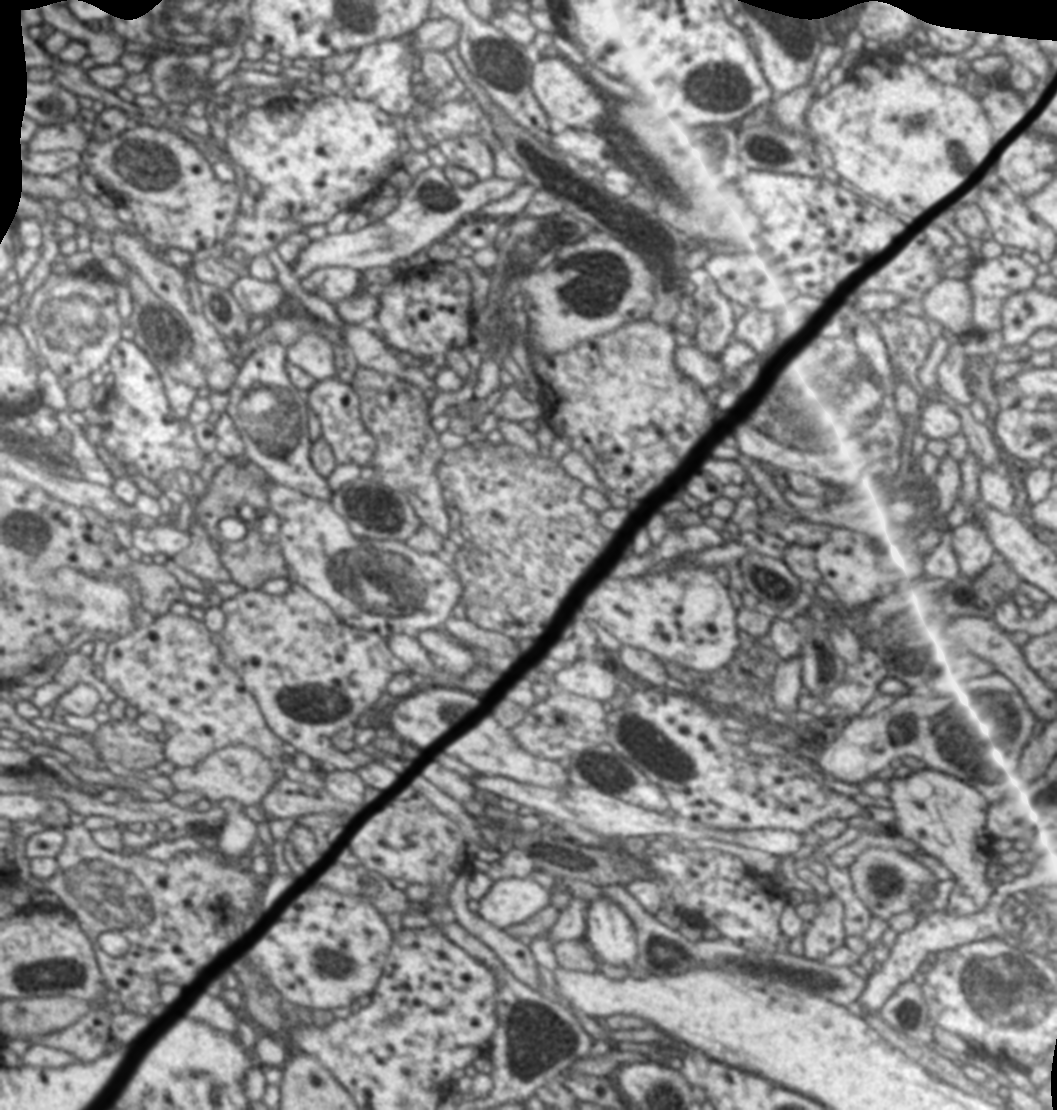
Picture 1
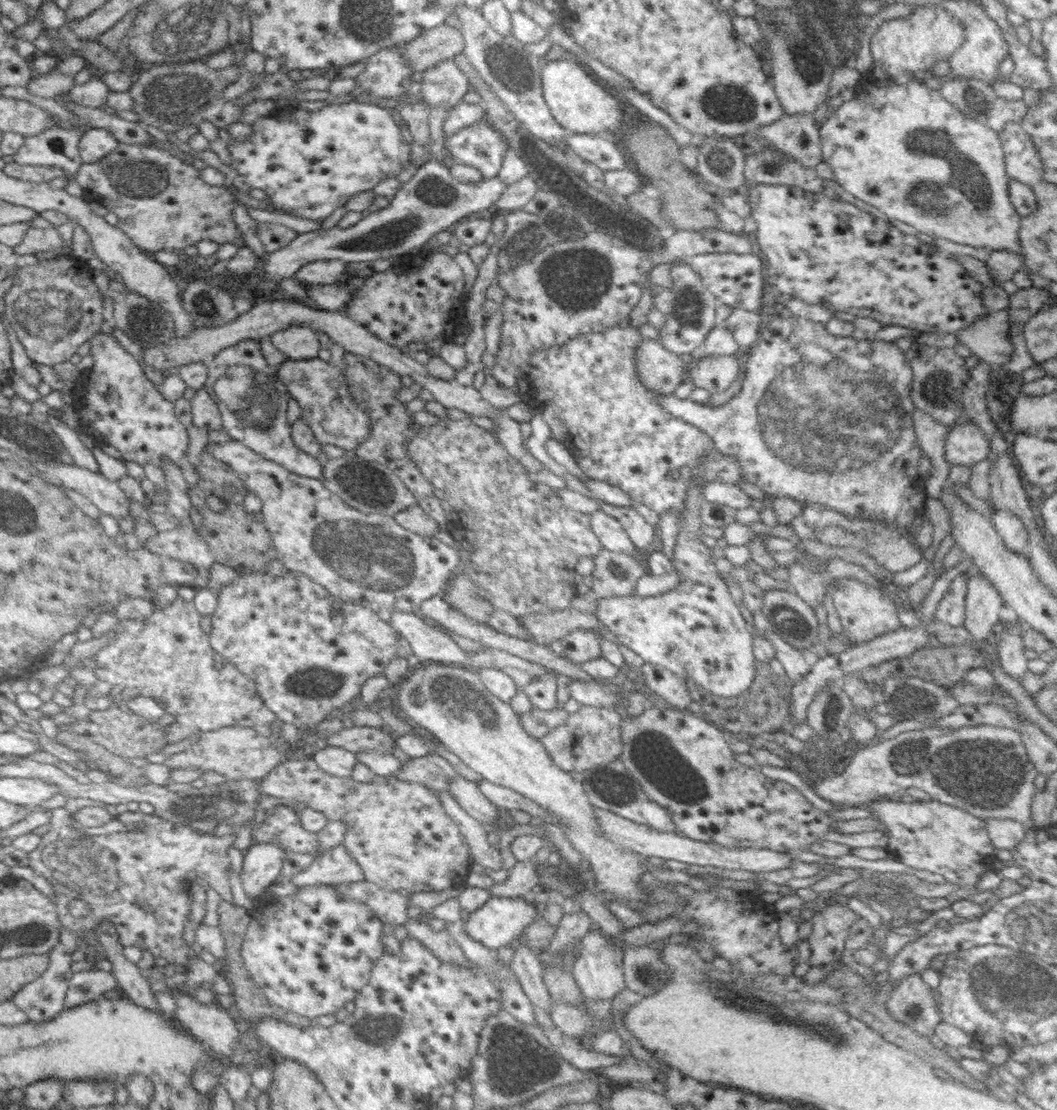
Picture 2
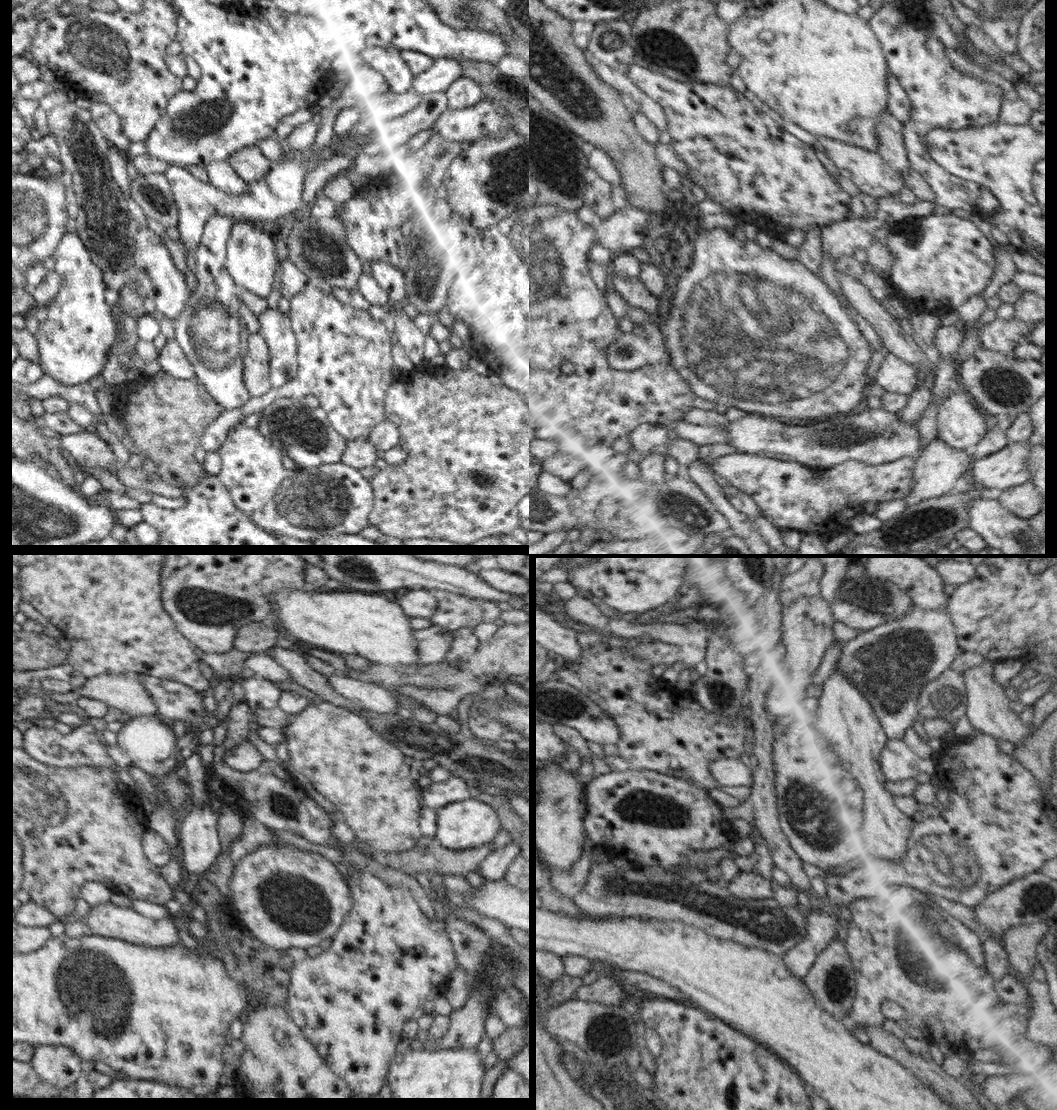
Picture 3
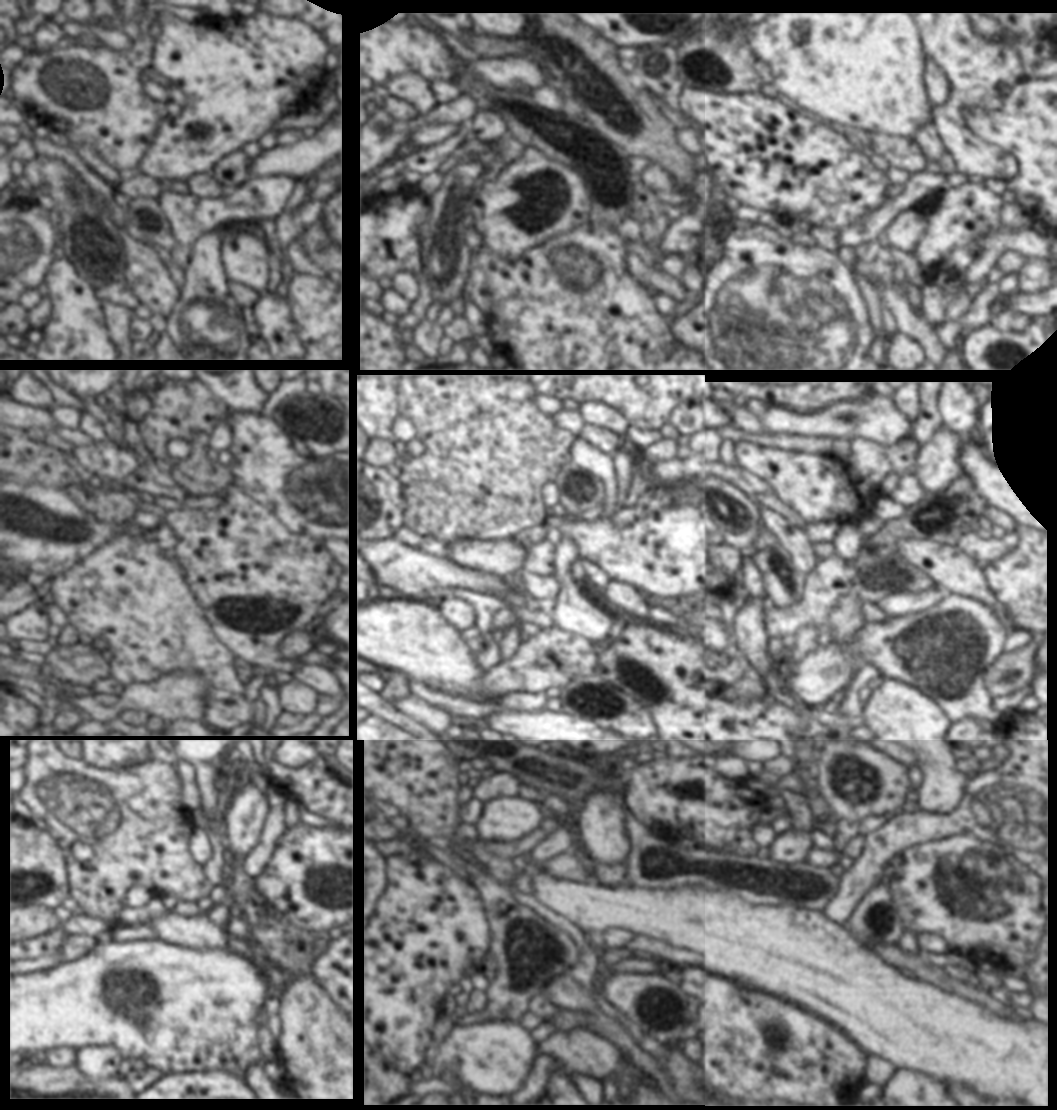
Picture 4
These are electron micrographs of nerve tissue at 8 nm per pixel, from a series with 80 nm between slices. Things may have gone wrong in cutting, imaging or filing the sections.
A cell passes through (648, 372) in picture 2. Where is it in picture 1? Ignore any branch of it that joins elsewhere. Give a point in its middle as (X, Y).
(706, 372)

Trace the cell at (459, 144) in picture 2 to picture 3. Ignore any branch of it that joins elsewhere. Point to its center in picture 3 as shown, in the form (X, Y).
(388, 61)

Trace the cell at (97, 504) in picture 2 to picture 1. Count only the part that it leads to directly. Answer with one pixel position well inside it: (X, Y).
(82, 493)

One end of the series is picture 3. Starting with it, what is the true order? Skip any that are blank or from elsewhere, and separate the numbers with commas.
3, 4, 1, 2

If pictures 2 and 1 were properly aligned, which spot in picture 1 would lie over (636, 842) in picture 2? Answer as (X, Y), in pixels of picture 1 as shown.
(634, 822)

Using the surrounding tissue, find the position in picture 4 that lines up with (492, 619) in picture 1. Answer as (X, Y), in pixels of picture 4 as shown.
(445, 528)

